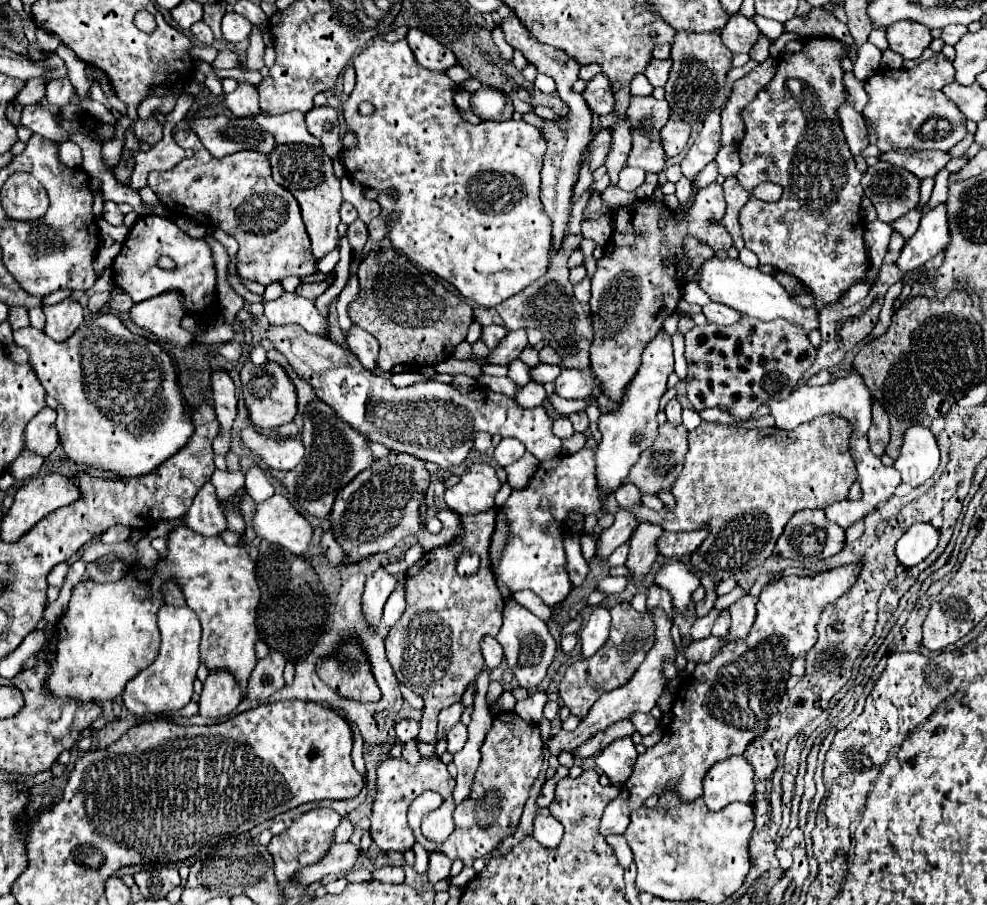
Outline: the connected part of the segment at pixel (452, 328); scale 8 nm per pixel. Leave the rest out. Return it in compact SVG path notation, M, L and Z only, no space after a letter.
M394 248L370 252L358 266L358 280L360 296L350 304L348 314L356 326L366 328L366 332L370 332L378 340L380 344L380 354L376 360L378 372L388 372L394 364L434 366L442 360L448 360L454 354L454 348L466 338L468 326L474 322L472 306L460 294L452 294L438 278L418 270L406 256L394 252Z

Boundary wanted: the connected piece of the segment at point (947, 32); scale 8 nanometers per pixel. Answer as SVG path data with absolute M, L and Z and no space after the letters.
M952 24L952 26L946 26L946 28L942 28L942 40L946 42L946 44L956 44L956 40L960 40L960 36L964 36L964 32L968 32L968 28L964 26L964 24Z

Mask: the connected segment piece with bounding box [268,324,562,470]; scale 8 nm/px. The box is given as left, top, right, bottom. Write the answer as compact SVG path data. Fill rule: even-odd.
M296 324L270 328L268 338L274 348L288 358L296 374L314 388L314 394L334 408L340 420L348 422L368 440L380 442L390 450L420 456L422 460L446 470L466 460L474 446L474 434L484 430L488 434L502 434L520 440L526 446L526 452L540 462L560 456L562 452L562 440L552 434L552 418L544 406L522 408L514 398L496 394L480 384L464 394L452 384L440 384L434 380L394 388L386 378L366 370L346 348L338 346L330 338L304 332L304 328Z

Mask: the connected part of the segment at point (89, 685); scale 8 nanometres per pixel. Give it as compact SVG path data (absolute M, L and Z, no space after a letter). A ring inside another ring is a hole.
M176 526L170 534L168 534L168 554L166 558L158 560L156 566L152 568L138 568L136 574L128 572L122 579L113 583L96 583L92 580L81 582L72 590L72 598L70 598L70 604L68 604L68 610L66 614L58 620L58 628L60 628L60 638L58 644L56 644L56 658L54 662L50 662L50 674L46 678L46 690L52 694L52 696L58 696L58 698L74 698L74 700L90 700L90 702L104 702L104 700L110 700L118 694L122 694L124 686L128 680L132 680L138 672L142 672L144 668L148 668L156 656L158 656L158 648L160 648L160 642L158 642L158 624L156 624L156 614L158 610L164 606L164 598L162 598L162 584L166 584L168 580L174 580L182 594L184 594L184 600L186 604L198 614L200 622L202 622L202 640L200 640L200 660L206 664L206 668L212 672L212 670L228 670L238 686L242 688L242 694L246 698L246 684L248 684L248 678L250 678L250 672L256 668L256 656L254 656L254 644L258 642L258 630L256 630L256 608L258 608L258 602L260 602L260 588L258 588L258 582L256 582L256 572L254 572L254 562L250 560L248 552L244 550L244 546L228 546L224 544L224 540L220 536L212 536L212 538L206 538L206 536L200 536L196 532L192 532L190 528L184 528L184 526Z

